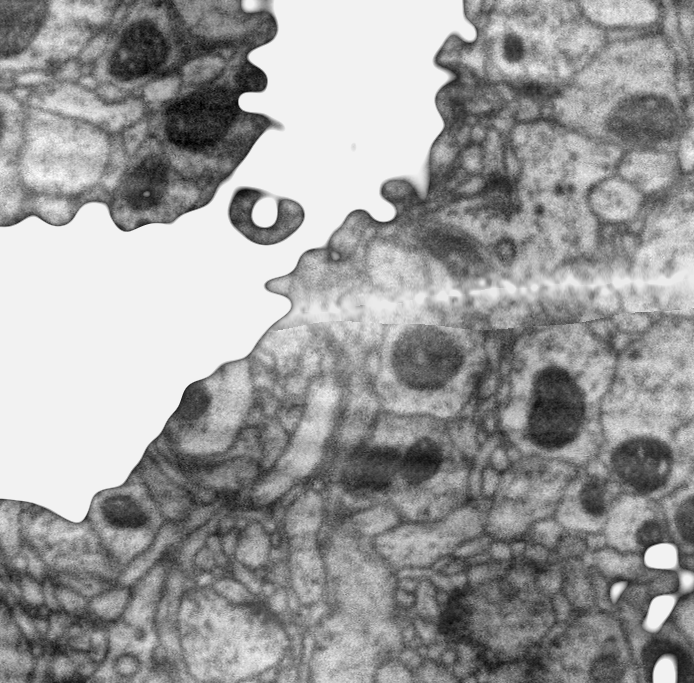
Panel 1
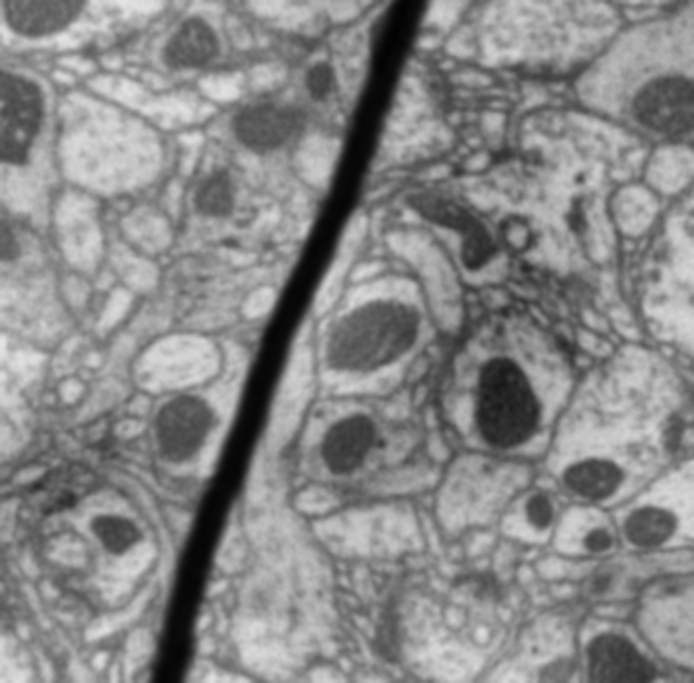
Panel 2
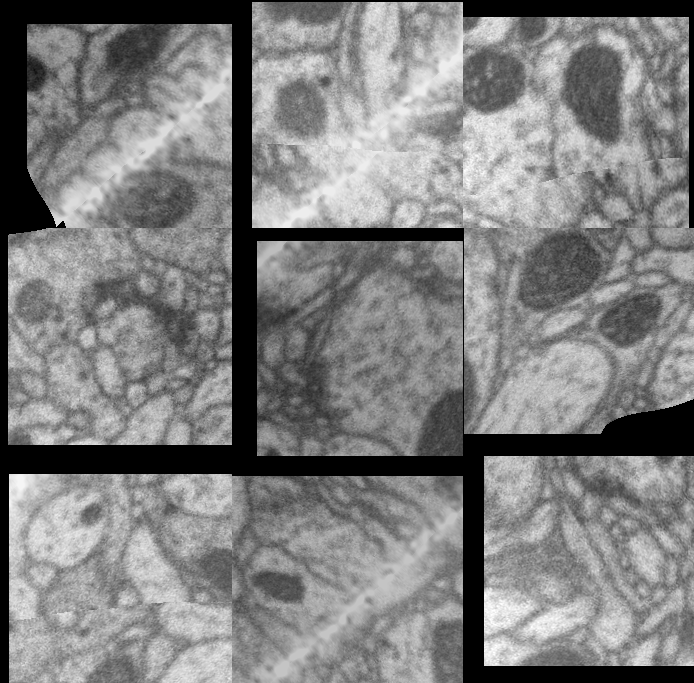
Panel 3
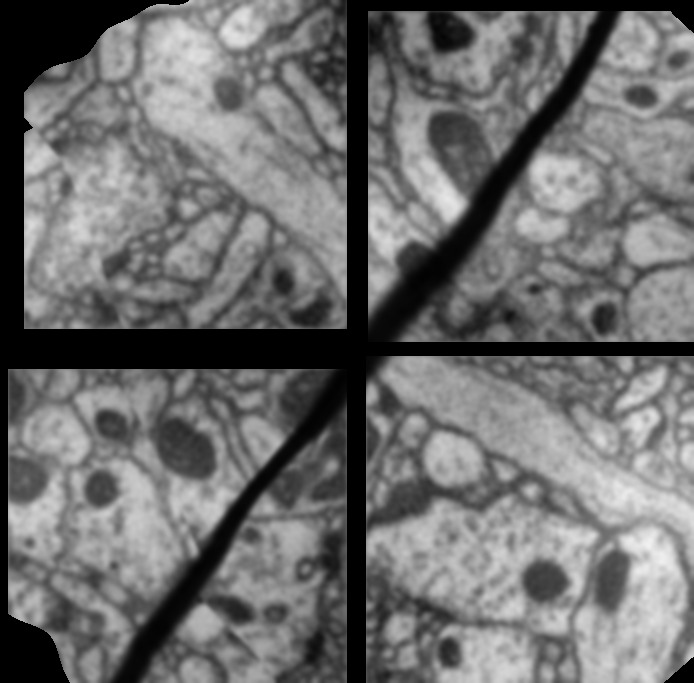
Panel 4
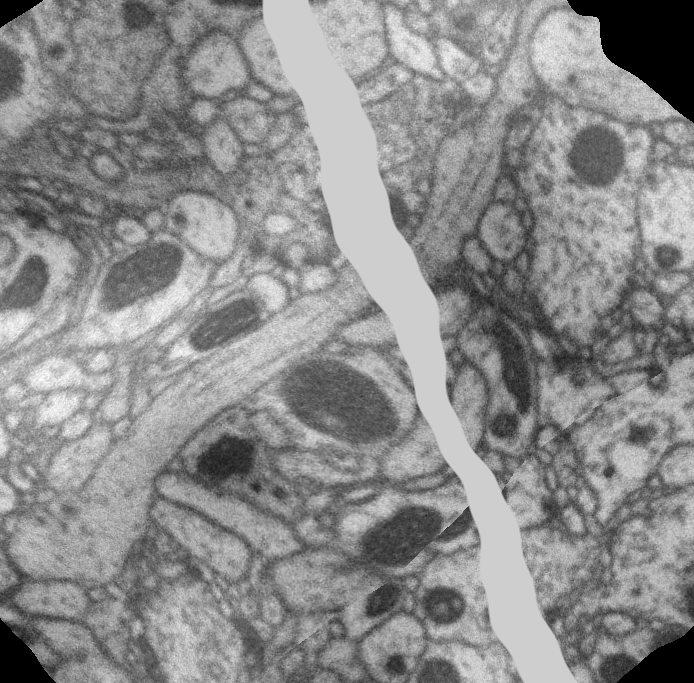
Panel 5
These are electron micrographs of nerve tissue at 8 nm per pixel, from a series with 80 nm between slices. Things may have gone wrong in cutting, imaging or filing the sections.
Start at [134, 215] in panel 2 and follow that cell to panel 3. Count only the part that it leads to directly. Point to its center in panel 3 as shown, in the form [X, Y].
[160, 651]

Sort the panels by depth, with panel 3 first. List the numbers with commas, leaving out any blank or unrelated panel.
3, 1, 2, 5, 4

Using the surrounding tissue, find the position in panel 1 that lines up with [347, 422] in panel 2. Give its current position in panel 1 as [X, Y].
[420, 439]

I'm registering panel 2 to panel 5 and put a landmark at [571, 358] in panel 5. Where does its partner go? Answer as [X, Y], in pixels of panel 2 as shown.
[461, 160]

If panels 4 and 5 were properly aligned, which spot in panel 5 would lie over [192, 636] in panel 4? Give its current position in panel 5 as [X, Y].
[642, 475]

